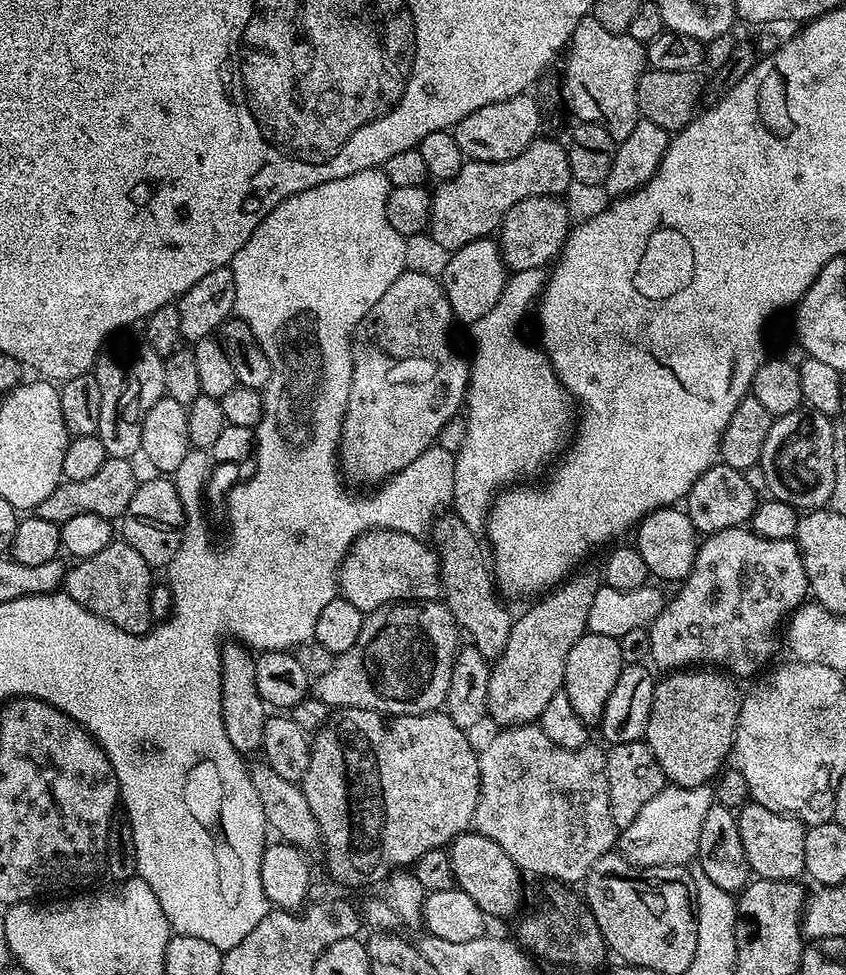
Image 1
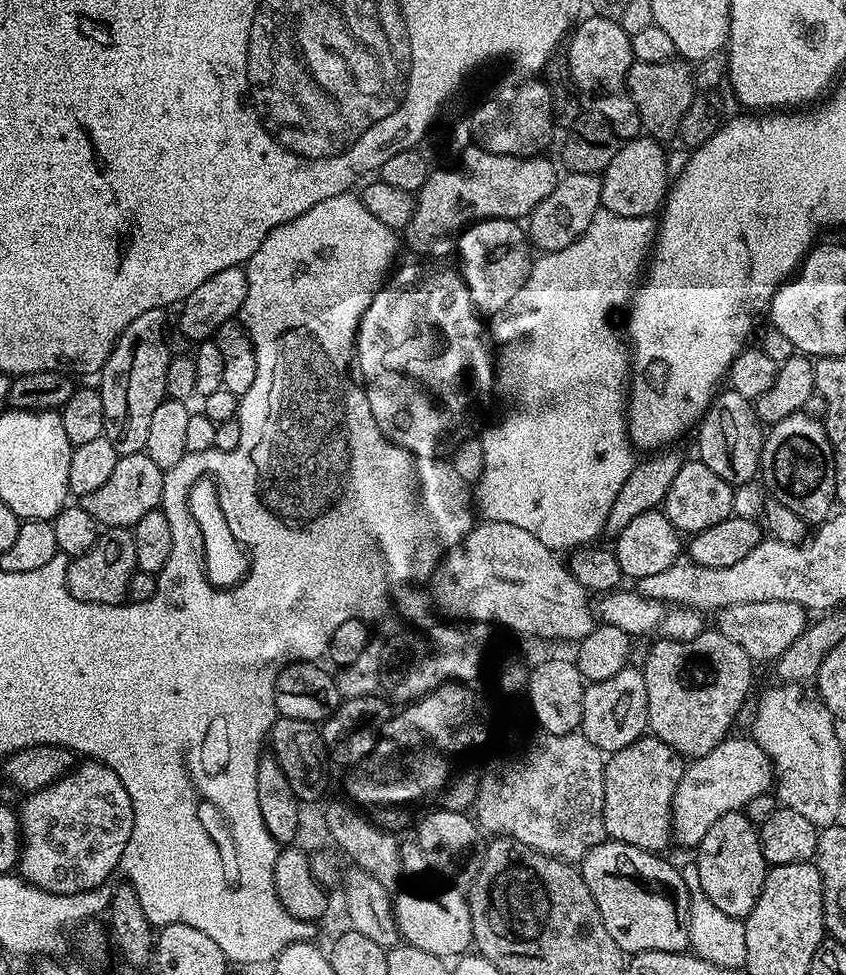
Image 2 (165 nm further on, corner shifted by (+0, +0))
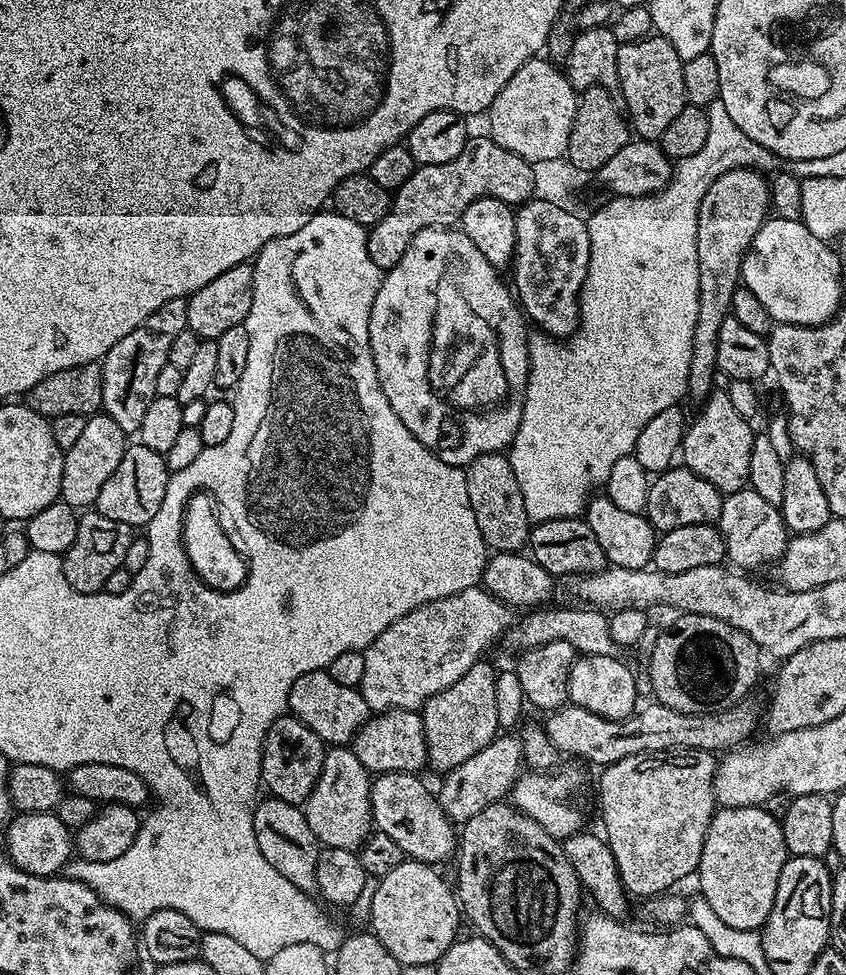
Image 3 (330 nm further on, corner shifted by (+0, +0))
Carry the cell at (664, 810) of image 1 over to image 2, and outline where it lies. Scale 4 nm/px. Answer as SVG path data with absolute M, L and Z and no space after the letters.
M729 738L714 746L710 754L697 756L684 769L684 776L678 782L678 790L674 794L672 803L672 830L675 843L685 844L689 850L695 849L706 838L706 830L731 812L744 809L750 802L750 798L758 798L758 794L769 791L774 784L774 769L771 758L756 744L752 738L735 740Z

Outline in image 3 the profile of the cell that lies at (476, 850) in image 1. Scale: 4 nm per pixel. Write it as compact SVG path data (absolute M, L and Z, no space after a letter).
M411 772L379 773L372 782L372 822L378 831L402 846L407 859L440 866L451 852L453 855L457 851L458 832L454 821L442 810L437 793L420 779Z

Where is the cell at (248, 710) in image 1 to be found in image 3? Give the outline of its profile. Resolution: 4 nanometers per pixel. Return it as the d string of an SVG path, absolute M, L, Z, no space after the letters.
M269 795L267 799L261 799L252 810L254 838L258 838L258 850L262 850L262 858L266 858L266 862L270 862L270 866L274 866L274 870L278 870L282 878L290 878L290 882L294 882L298 890L315 893L315 874L322 845L316 839L314 830L310 830L310 822L306 822L303 807L279 800L273 795Z

